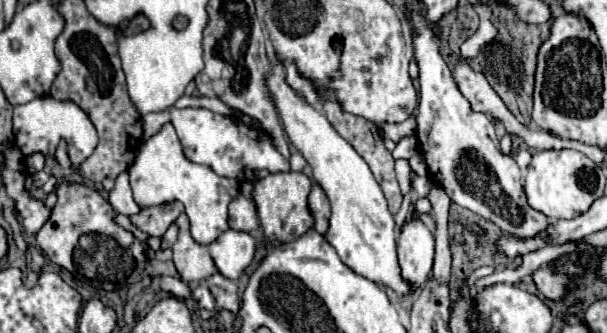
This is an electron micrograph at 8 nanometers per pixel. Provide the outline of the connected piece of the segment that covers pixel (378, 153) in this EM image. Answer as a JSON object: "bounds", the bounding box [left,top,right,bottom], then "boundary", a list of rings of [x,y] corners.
{"bounds":[324,100,402,214],"boundary":[[[326,100],[326,102],[324,102],[324,114],[326,114],[326,118],[330,120],[330,124],[336,128],[336,132],[338,132],[344,140],[348,140],[348,142],[352,144],[352,148],[366,160],[366,164],[370,166],[372,174],[376,176],[376,182],[380,184],[380,188],[382,188],[382,192],[384,192],[384,196],[386,196],[386,200],[388,200],[390,212],[396,214],[398,208],[400,208],[400,204],[402,204],[402,194],[400,194],[398,180],[396,180],[396,174],[394,174],[394,158],[392,158],[392,154],[386,150],[378,126],[372,124],[372,122],[368,122],[368,120],[362,118],[362,116],[354,116],[354,114],[344,112],[342,106],[340,106],[336,100]]]}

